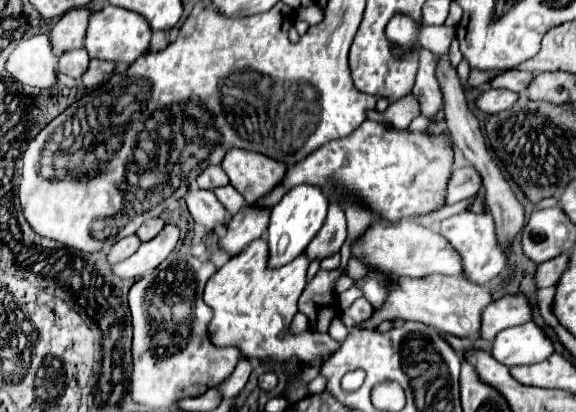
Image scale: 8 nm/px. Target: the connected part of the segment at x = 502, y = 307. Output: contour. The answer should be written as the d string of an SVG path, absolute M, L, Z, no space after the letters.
M505 294L485 308L481 338L493 340L497 332L529 322L533 318L531 312L533 306L525 294Z

